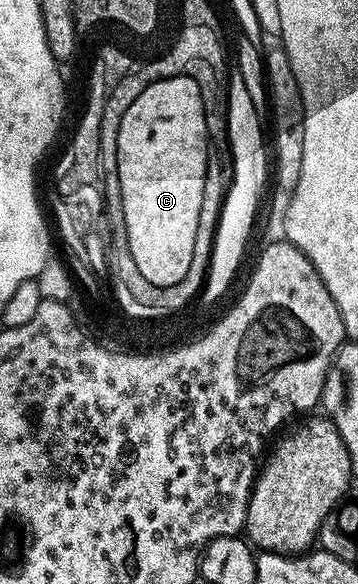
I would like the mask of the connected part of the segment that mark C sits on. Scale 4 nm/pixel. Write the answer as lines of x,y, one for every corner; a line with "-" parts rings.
183,74
151,83
123,116
118,134
118,174
127,240
135,266
151,284
179,284
191,268
208,155
203,96
195,80

